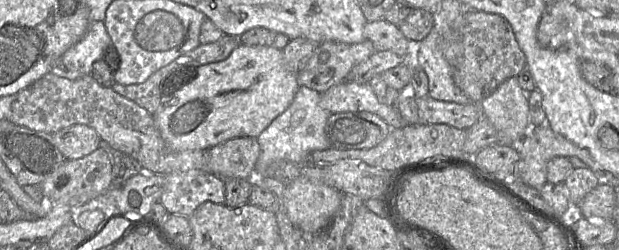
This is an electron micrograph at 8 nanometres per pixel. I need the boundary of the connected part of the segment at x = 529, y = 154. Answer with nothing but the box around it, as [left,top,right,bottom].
[516,123,601,190]

